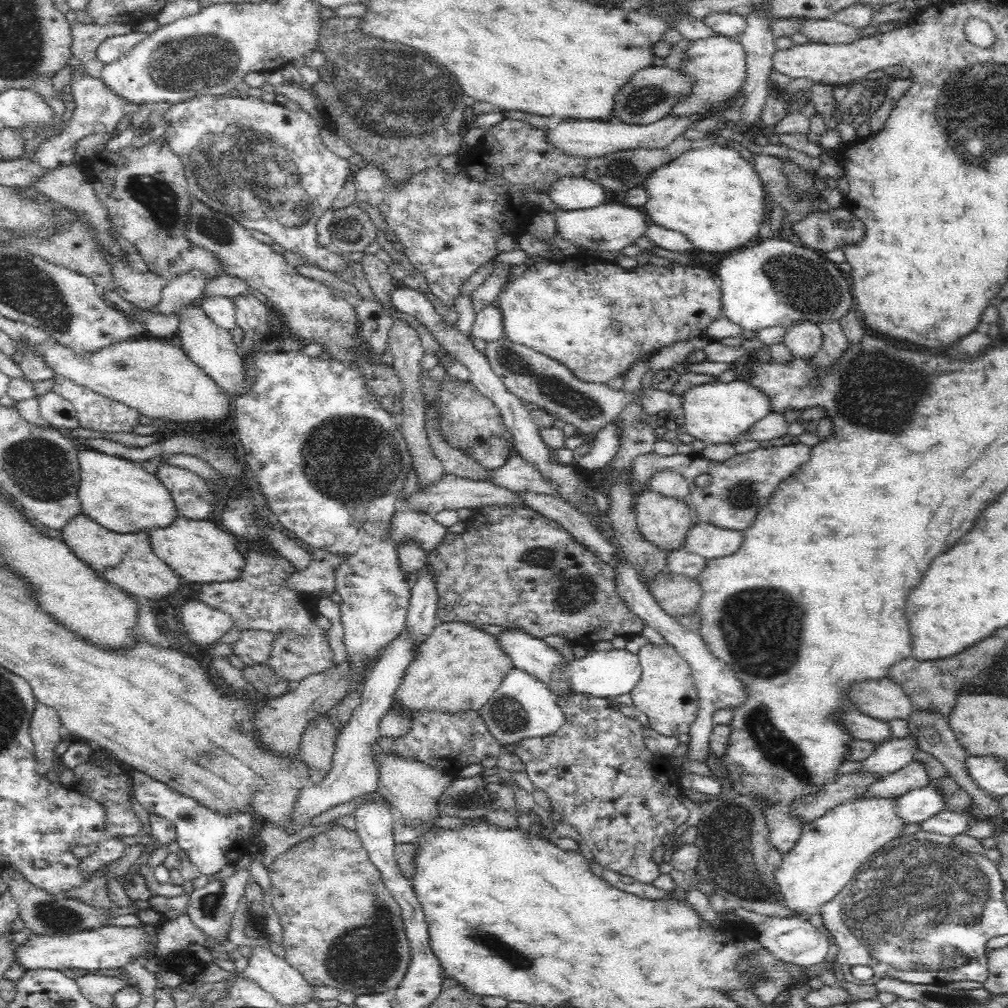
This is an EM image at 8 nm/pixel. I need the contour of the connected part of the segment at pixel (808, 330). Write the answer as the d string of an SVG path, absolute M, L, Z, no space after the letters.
M800 320L786 326L786 337L783 343L794 357L810 358L818 352L822 344L822 332L817 324Z

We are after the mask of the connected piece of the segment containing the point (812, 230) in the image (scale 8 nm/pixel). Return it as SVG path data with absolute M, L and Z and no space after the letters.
M837 207L810 213L802 221L792 223L792 230L800 238L800 246L826 254L842 245L856 244L866 227L848 209Z

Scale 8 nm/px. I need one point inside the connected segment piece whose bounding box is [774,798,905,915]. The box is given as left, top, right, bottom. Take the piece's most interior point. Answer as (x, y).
(829, 851)

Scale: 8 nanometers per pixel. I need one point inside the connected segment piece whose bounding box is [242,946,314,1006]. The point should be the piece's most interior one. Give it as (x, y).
(273, 974)

